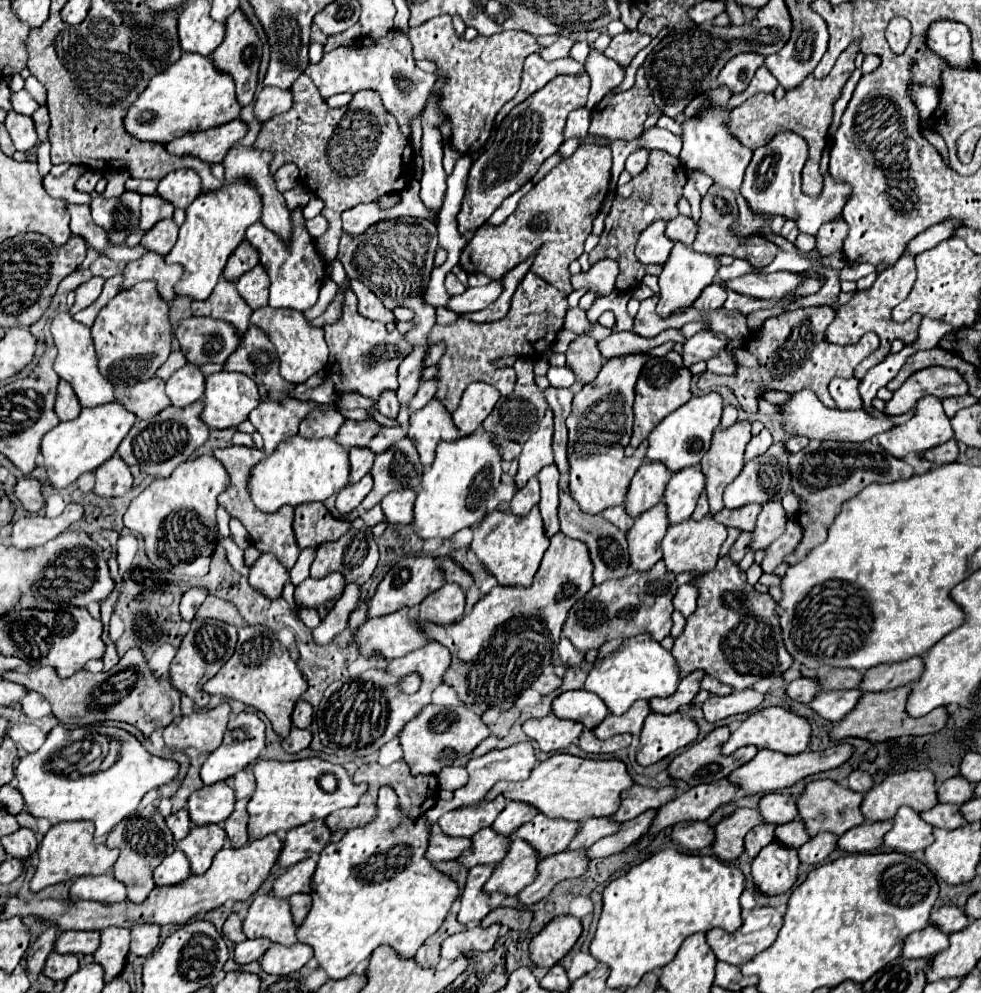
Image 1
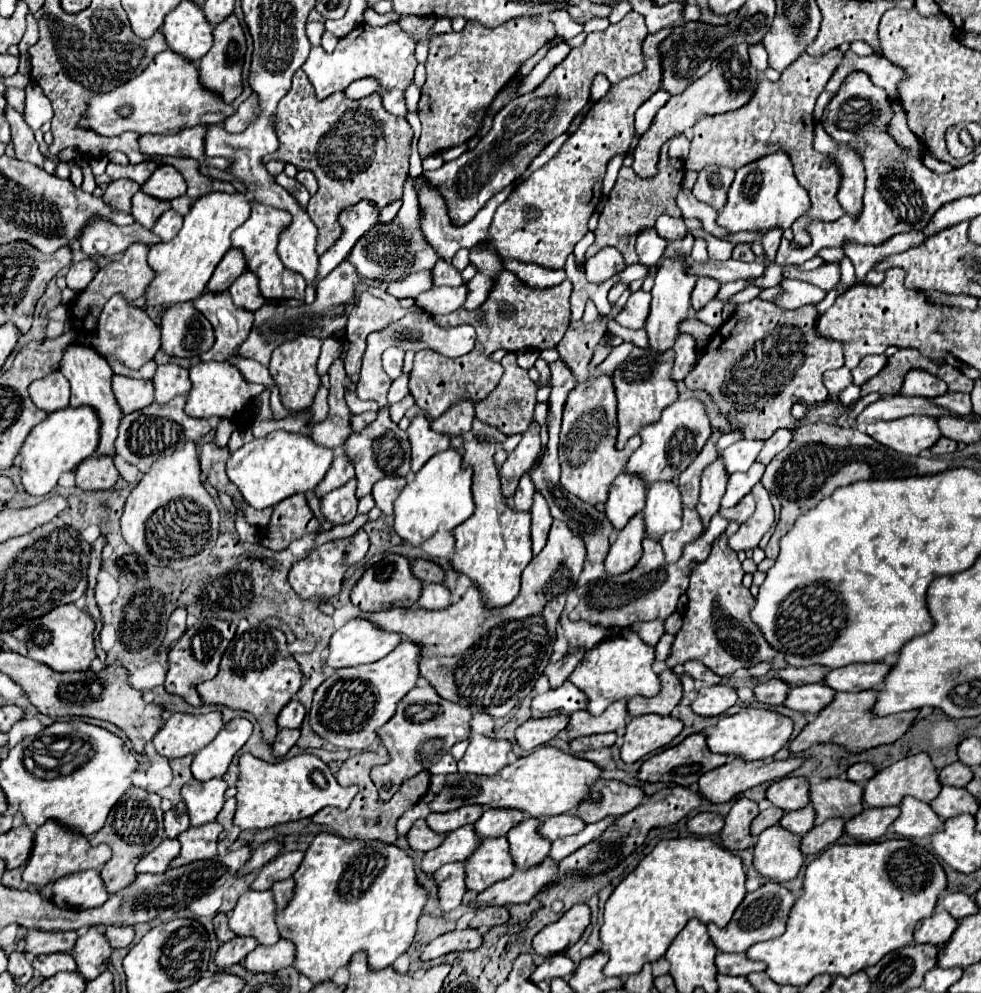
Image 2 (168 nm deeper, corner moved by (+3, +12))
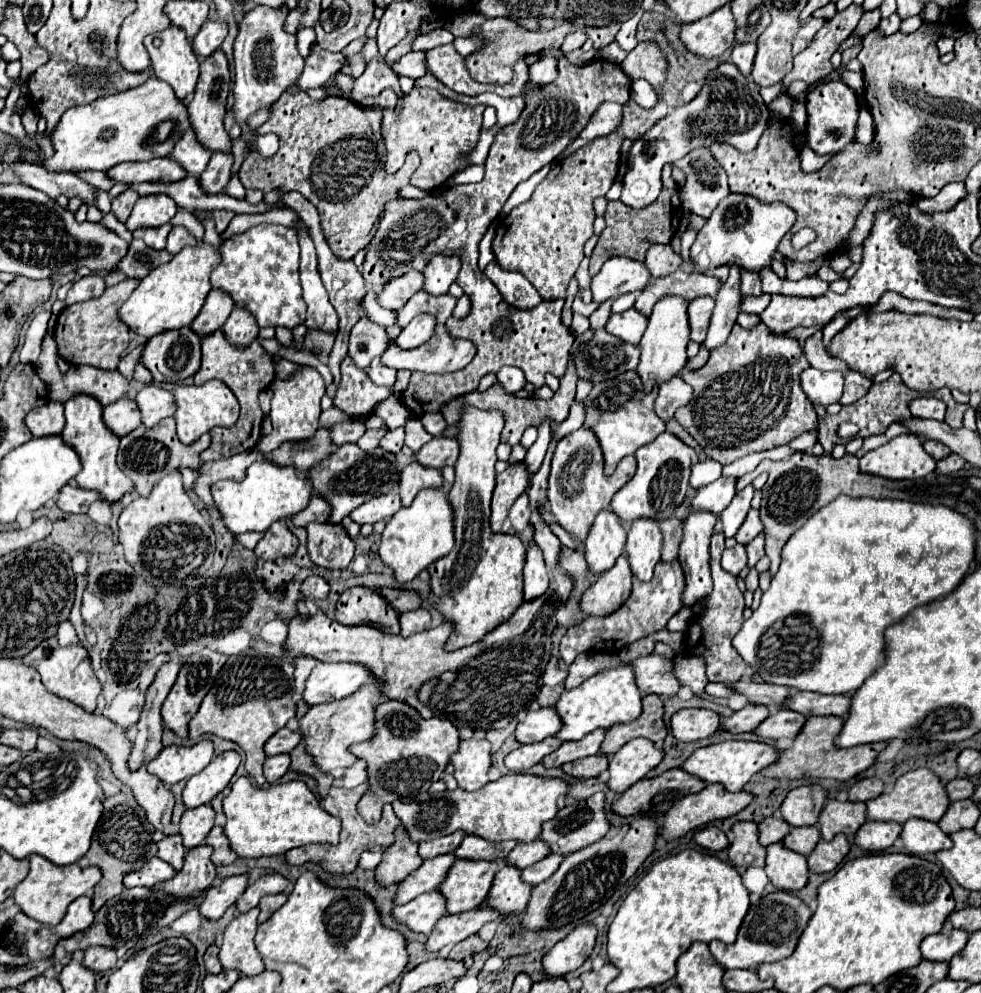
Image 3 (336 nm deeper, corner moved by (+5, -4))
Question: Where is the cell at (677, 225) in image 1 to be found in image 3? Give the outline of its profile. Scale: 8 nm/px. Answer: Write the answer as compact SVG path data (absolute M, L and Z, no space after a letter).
M652 244L650 250L646 252L644 262L648 264L650 274L654 278L660 278L660 276L668 276L676 272L682 264L682 256L676 254L670 244Z

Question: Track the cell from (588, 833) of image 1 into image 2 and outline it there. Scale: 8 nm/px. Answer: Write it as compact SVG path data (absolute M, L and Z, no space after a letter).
M560 814L560 816L552 816L540 822L540 836L546 840L558 840L570 834L576 834L584 828L584 822L578 820L572 814Z

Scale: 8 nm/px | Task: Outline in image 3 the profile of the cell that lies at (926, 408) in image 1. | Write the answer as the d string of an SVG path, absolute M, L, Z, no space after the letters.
M902 434L886 442L884 446L866 452L860 458L860 470L880 474L892 480L924 478L934 472L936 460L922 448L922 440L916 434Z

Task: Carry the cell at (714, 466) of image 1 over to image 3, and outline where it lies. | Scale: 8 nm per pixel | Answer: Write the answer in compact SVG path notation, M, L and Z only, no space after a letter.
M706 510L692 512L684 520L684 540L680 546L678 560L686 574L686 590L684 590L686 606L692 606L696 600L712 592L708 546L716 520L718 520L716 514Z

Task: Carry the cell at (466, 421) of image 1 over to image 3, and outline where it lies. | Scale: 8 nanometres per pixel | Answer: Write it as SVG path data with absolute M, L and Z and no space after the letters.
M434 436L428 444L424 444L416 458L420 458L420 464L430 466L430 468L444 468L444 466L454 466L456 458L460 452L460 442L458 438L450 436Z

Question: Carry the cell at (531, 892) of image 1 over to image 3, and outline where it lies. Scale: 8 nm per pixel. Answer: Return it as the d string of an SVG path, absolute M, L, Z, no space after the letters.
M486 906L460 912L460 914L448 914L444 916L444 920L440 920L440 924L436 924L432 934L428 936L426 950L440 952L444 946L458 944L460 940L476 934L484 924L492 920L500 920L500 918L504 918L504 914Z

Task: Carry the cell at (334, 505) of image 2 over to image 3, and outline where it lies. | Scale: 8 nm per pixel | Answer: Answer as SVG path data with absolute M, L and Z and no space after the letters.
M312 522L308 530L308 554L312 562L328 570L342 570L354 556L354 540L342 524Z

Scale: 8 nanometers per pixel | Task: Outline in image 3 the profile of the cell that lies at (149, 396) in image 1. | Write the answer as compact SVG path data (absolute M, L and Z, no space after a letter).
M120 398L104 408L104 422L116 436L126 436L142 424L142 412L130 398Z

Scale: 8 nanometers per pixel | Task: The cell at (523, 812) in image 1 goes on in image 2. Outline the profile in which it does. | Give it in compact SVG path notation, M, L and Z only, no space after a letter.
M486 808L484 814L476 820L474 830L478 830L480 838L500 838L510 832L510 828L518 826L526 816L522 812L510 812L510 810L492 810Z

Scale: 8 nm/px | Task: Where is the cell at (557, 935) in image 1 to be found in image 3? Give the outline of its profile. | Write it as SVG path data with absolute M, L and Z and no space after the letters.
M580 924L566 938L554 944L554 948L542 958L544 972L548 976L564 976L584 964L596 942L596 926Z

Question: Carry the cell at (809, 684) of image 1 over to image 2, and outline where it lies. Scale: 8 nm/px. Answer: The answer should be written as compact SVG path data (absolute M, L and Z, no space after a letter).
M772 678L772 680L766 680L766 682L756 684L754 698L760 704L778 706L778 704L782 704L786 700L786 692L788 692L788 684L784 684L778 678Z

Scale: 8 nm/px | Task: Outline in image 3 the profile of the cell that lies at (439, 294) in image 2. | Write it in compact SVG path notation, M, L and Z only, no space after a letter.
M420 314L416 316L404 330L402 334L396 338L396 344L404 350L408 348L416 348L420 344L424 344L428 338L434 336L434 330L436 330L436 316L430 316L430 314Z

